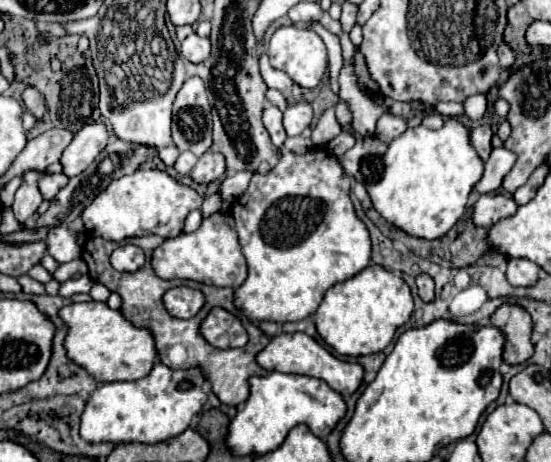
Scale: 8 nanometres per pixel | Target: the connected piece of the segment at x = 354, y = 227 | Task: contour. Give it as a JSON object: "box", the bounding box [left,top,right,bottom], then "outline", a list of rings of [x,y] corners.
{"box":[231,147,371,321],"outline":[[[311,147],[303,155],[285,151],[269,173],[253,175],[249,189],[231,205],[239,243],[249,265],[247,281],[235,289],[235,305],[241,307],[251,321],[301,321],[319,307],[329,287],[349,279],[371,263],[369,229],[357,217],[349,189],[351,175],[345,173],[337,157],[323,147]]]}

